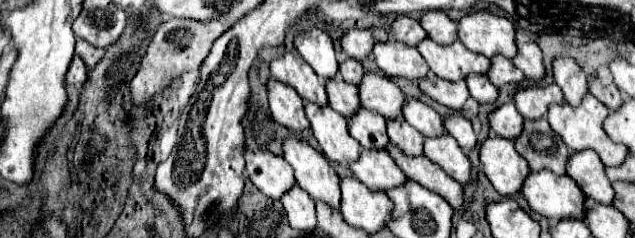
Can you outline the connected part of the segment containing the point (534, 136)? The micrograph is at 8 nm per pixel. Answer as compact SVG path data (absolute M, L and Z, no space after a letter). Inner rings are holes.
M545 118L525 120L521 136L515 140L517 152L529 162L531 172L549 170L557 176L565 174L569 150L561 136L557 136Z

